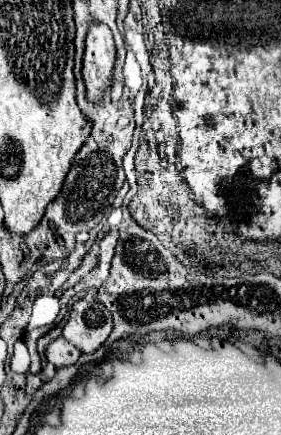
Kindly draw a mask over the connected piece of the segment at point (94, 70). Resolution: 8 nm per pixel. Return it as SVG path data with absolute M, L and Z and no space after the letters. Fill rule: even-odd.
M91 25L85 39L85 57L83 57L83 79L87 83L87 93L91 99L101 101L103 89L111 81L111 71L115 63L115 45L113 35L107 25Z

